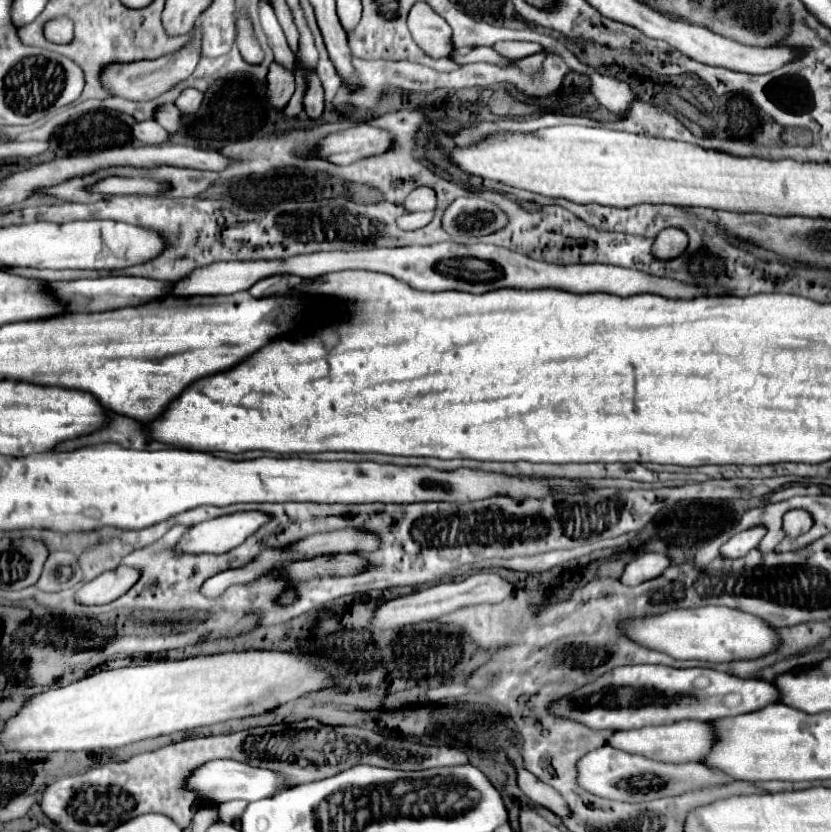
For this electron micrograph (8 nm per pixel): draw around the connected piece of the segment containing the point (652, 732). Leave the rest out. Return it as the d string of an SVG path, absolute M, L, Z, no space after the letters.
M678 721L674 725L662 725L662 727L642 727L634 731L616 731L608 745L614 749L622 749L626 753L650 757L654 761L666 761L666 763L686 763L686 761L698 761L702 759L714 743L714 729L712 723L702 721Z

